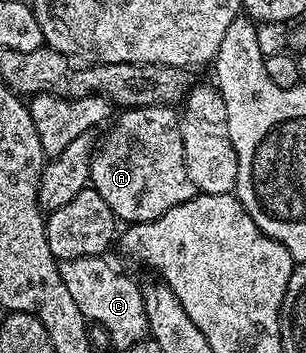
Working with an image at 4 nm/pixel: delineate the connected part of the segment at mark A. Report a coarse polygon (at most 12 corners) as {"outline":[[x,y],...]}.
{"outline":[[133,106],[92,153],[90,185],[120,223],[197,193],[180,115]]}

